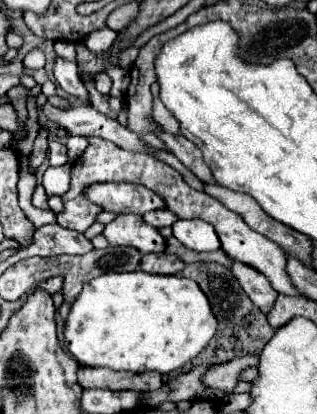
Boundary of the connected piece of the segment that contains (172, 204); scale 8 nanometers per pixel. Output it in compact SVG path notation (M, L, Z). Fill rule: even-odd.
M89 138L87 150L73 162L73 168L71 168L71 188L69 188L67 194L63 194L63 202L79 196L83 192L83 188L87 188L91 184L97 184L97 182L131 182L131 184L141 184L141 186L153 190L155 194L163 196L165 208L171 210L177 218L201 218L201 220L209 222L215 228L215 232L217 232L217 236L221 240L221 248L225 250L225 254L231 256L233 260L239 260L239 262L255 266L259 272L263 272L269 278L271 286L277 292L293 294L293 296L301 294L299 290L295 290L295 286L291 284L291 280L289 280L289 276L285 272L285 252L283 252L283 248L279 248L279 244L275 244L267 236L251 230L243 222L243 218L239 214L227 210L213 196L209 196L205 192L199 192L199 190L204 191L203 183L171 152L153 149L152 155L155 158L151 158L145 152L123 150L117 144L113 144L109 140L103 140L103 138Z

